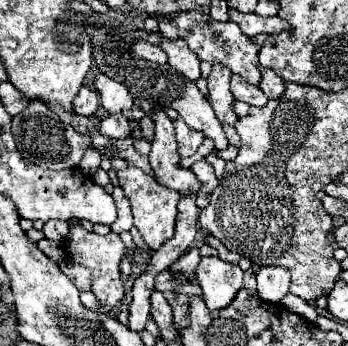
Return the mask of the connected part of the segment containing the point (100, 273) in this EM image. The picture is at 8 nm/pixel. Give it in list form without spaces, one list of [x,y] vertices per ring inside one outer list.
[[[81,224],[79,226],[71,226],[69,230],[69,236],[65,238],[63,242],[65,250],[67,250],[67,256],[89,268],[91,270],[91,276],[93,276],[93,294],[97,296],[97,300],[109,308],[115,308],[121,304],[123,296],[125,296],[125,286],[123,286],[123,280],[121,280],[121,270],[119,270],[119,264],[121,264],[121,258],[123,254],[127,252],[123,240],[119,238],[119,234],[111,232],[107,236],[99,236],[95,232],[87,232]]]

